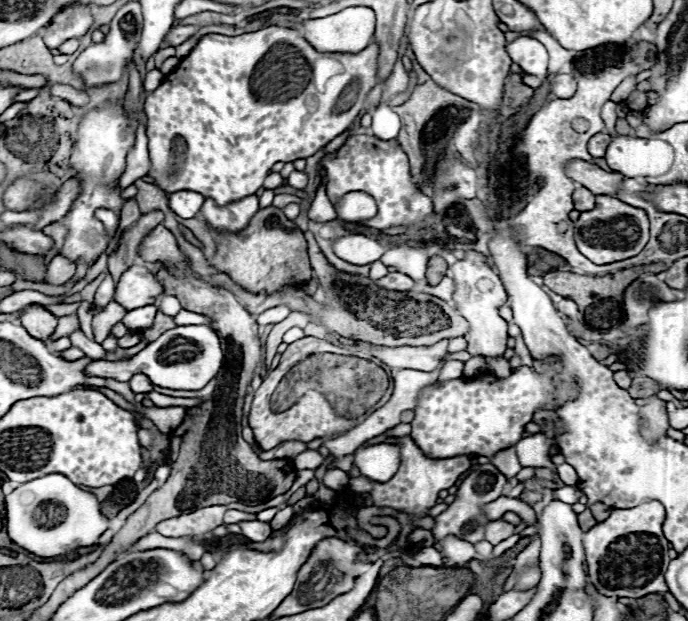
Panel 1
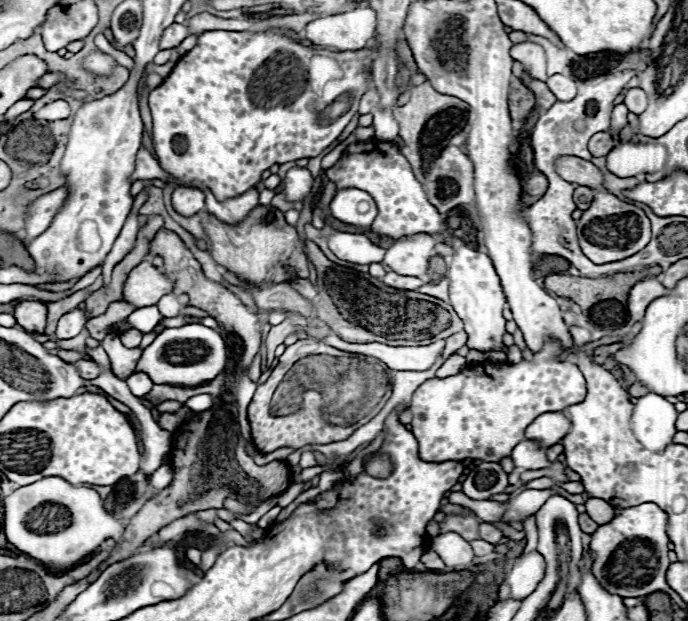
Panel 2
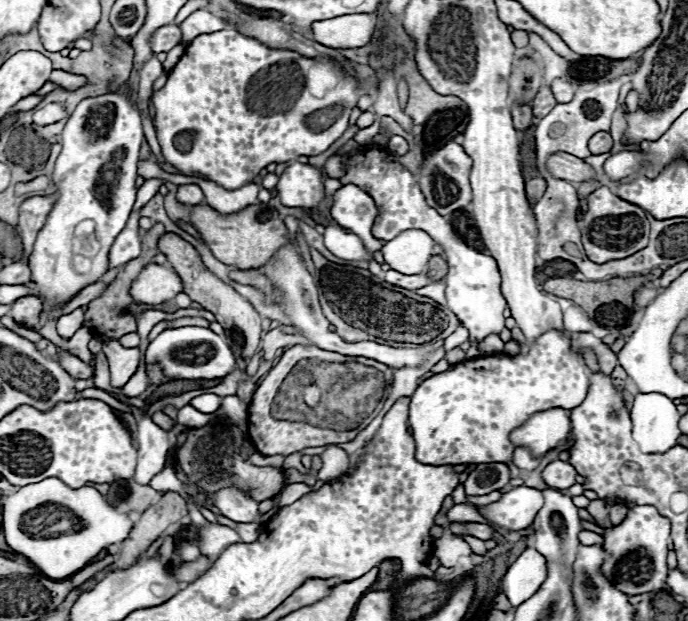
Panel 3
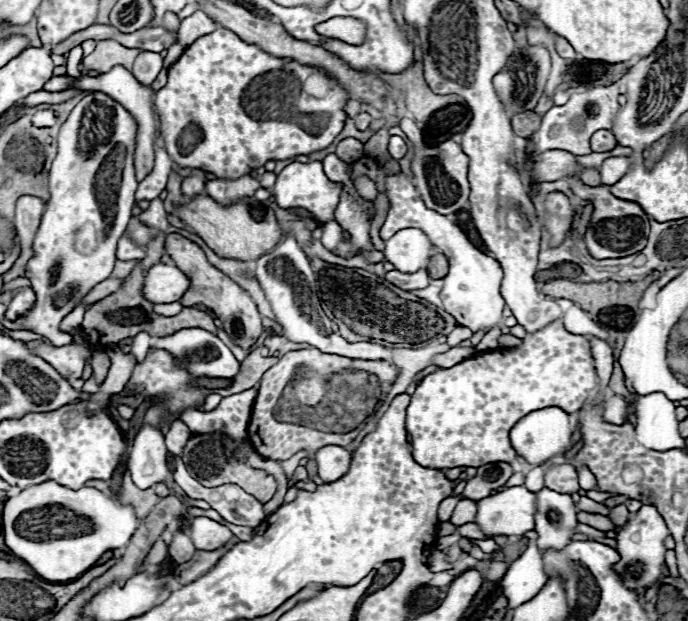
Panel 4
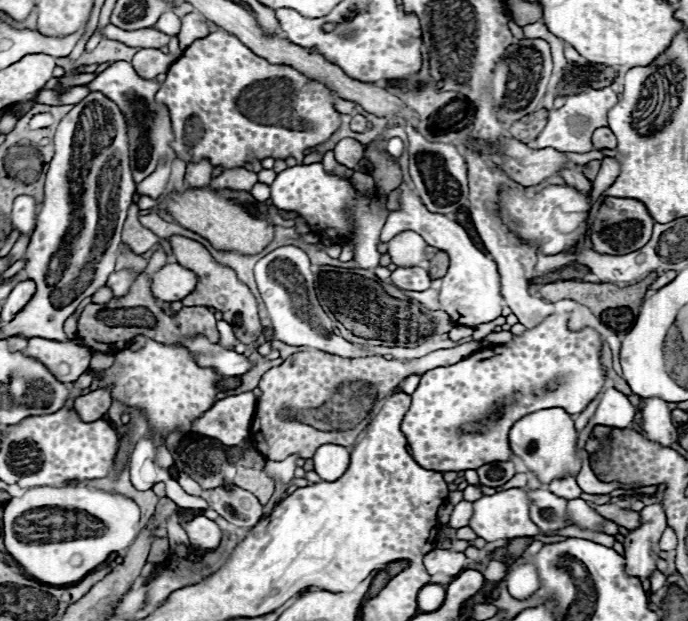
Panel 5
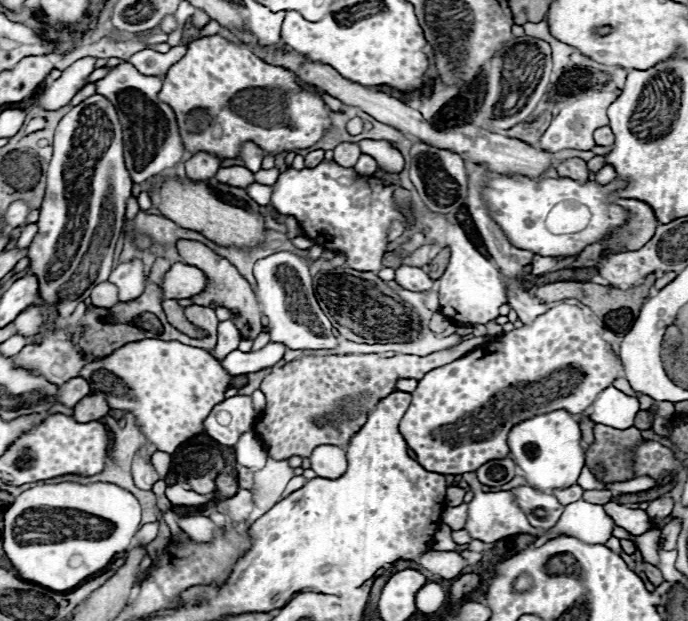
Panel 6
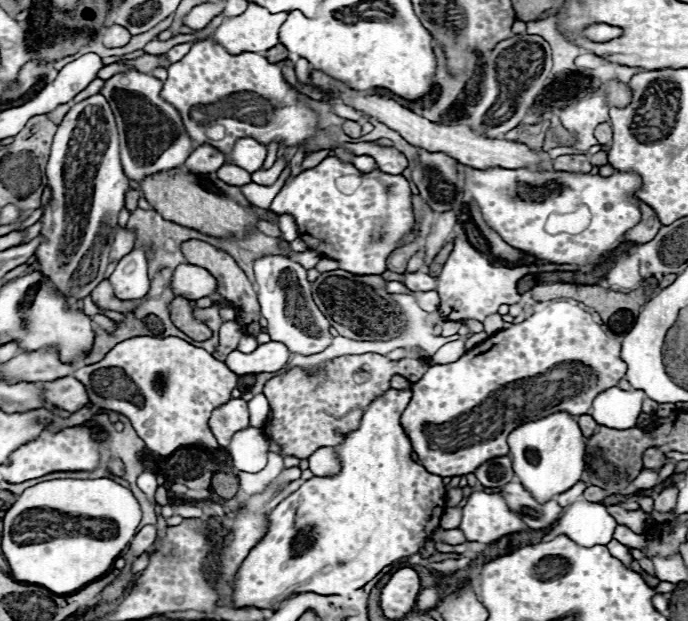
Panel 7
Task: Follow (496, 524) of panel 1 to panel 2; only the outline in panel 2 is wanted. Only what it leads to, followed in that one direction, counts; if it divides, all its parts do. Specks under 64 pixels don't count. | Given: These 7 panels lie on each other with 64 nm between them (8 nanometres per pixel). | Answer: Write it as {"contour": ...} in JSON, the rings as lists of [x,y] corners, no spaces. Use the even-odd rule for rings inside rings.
{"contour":[[[482,522],[480,524],[480,538],[486,540],[486,542],[490,542],[490,544],[498,544],[502,540],[502,530],[496,528],[490,522]]]}

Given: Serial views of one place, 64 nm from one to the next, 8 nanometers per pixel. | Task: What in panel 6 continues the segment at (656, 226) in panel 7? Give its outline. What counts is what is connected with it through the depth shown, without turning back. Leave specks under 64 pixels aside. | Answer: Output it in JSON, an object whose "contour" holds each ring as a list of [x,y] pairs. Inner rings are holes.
{"contour":[[[620,198],[616,200],[616,204],[620,204],[622,208],[628,208],[630,218],[626,220],[624,228],[612,236],[608,236],[608,240],[602,240],[600,246],[606,252],[618,254],[618,252],[630,252],[636,248],[642,248],[652,236],[654,230],[658,226],[658,220],[652,212],[652,208],[640,200],[632,200],[632,198]]]}

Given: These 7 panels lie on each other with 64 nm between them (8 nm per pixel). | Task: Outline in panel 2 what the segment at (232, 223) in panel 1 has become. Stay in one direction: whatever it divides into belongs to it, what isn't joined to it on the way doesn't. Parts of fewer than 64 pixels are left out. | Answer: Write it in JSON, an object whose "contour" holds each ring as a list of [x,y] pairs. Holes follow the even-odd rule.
{"contour":[[[206,190],[204,194],[206,194],[204,210],[224,224],[240,224],[240,220],[244,220],[244,216],[248,216],[248,212],[252,212],[252,208],[258,206],[258,190],[248,190],[242,196],[228,198],[224,202],[218,202],[210,190]]]}

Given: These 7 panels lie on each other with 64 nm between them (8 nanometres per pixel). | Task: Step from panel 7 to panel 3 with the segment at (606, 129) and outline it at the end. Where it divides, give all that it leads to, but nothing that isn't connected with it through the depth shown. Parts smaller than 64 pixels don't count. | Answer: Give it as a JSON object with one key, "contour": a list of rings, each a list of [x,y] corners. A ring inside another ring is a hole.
{"contour":[[[596,132],[590,142],[588,148],[592,154],[606,154],[612,150],[612,136],[608,132]]]}

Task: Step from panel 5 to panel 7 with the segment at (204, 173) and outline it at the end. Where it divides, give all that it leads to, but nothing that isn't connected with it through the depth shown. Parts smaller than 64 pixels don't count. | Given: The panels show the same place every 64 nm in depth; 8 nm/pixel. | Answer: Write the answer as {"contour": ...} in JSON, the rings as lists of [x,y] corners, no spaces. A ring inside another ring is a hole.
{"contour":[[[204,144],[204,146],[196,148],[196,150],[188,156],[188,160],[184,162],[184,166],[188,168],[188,172],[214,174],[214,172],[220,168],[220,164],[224,164],[224,160],[226,160],[226,156],[224,156],[220,150],[216,150],[216,148],[212,148],[212,146]]]}

